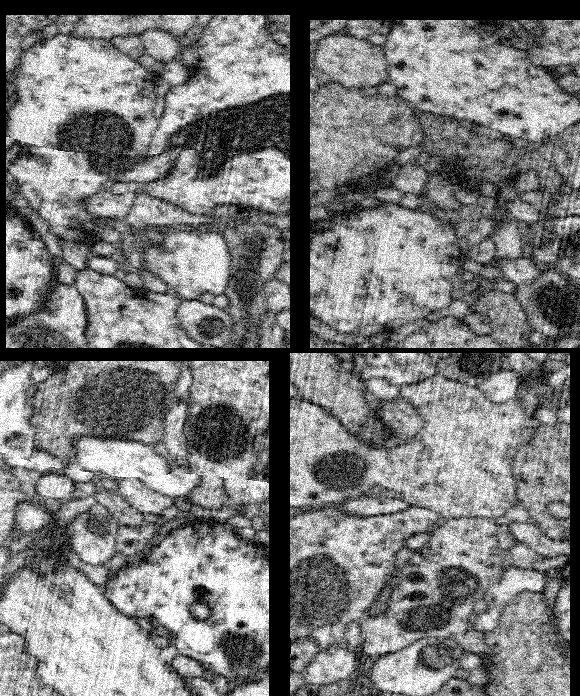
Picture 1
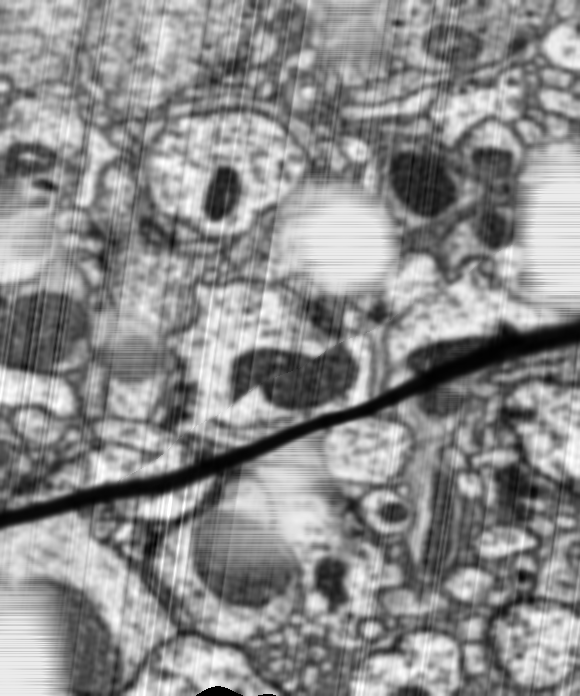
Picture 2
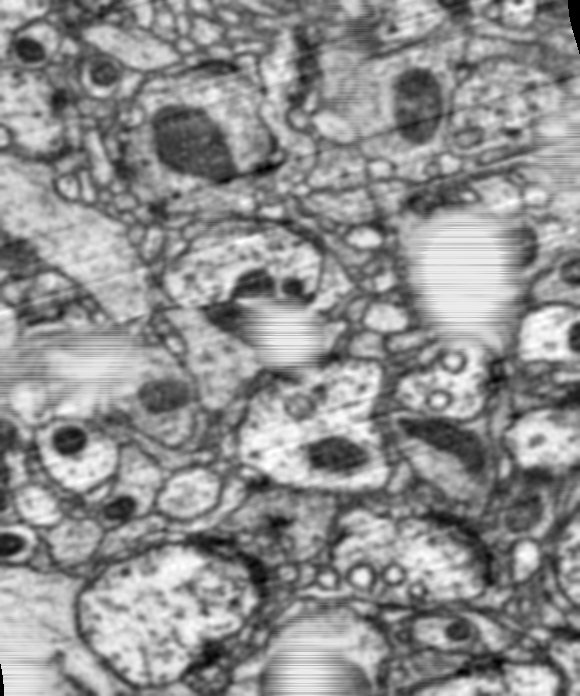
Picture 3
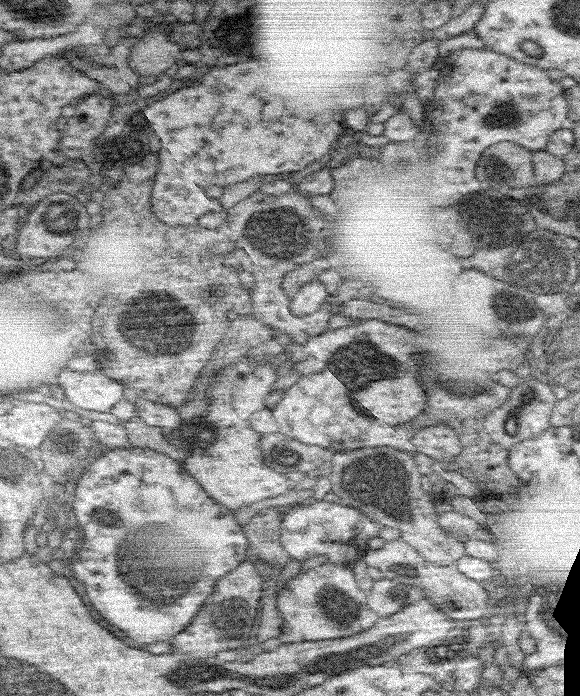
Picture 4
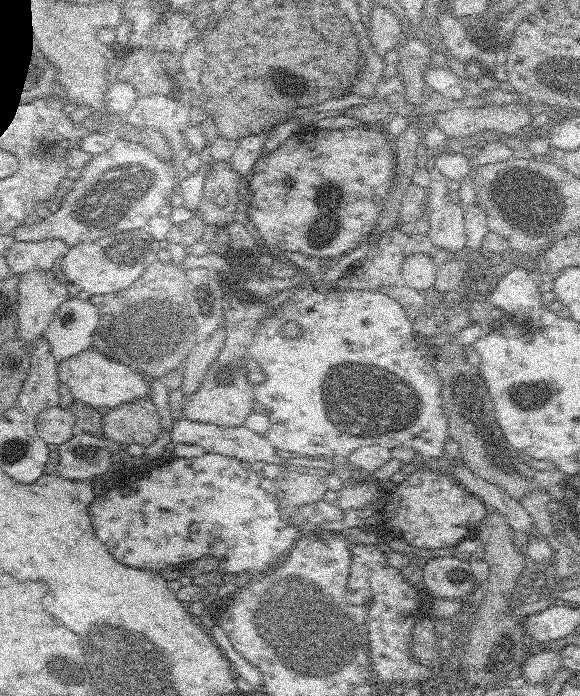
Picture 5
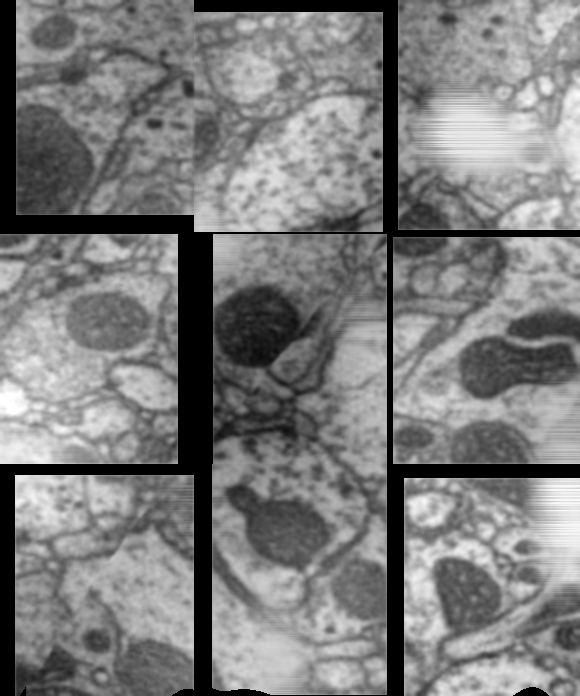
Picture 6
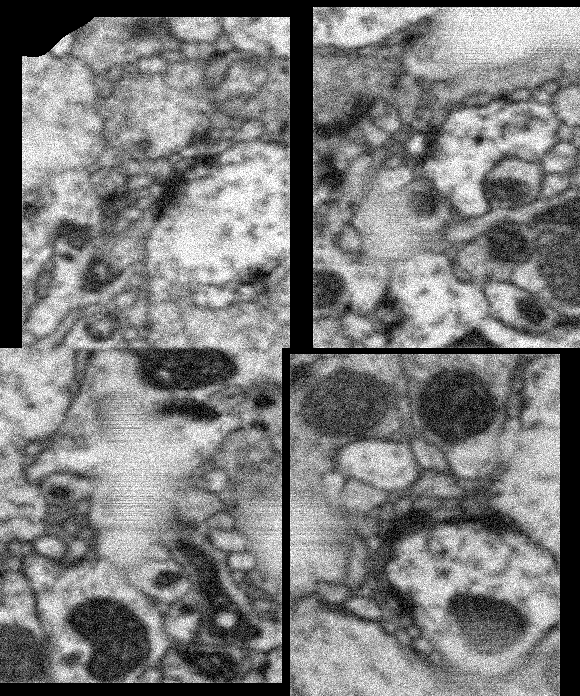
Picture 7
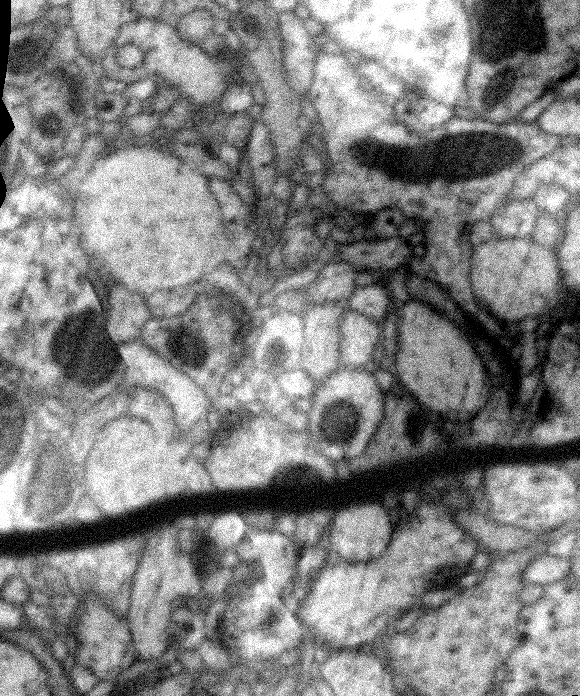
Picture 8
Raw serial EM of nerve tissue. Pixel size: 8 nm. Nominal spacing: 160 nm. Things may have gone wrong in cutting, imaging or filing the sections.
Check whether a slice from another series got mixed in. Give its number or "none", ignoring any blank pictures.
8

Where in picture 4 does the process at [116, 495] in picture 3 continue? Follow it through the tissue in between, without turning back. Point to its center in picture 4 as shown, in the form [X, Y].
[27, 424]

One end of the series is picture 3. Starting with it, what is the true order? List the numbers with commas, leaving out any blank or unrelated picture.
3, 5, 2, 1, 7, 6, 4

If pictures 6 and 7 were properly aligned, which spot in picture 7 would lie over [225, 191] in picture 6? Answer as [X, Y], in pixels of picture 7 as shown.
[140, 252]

